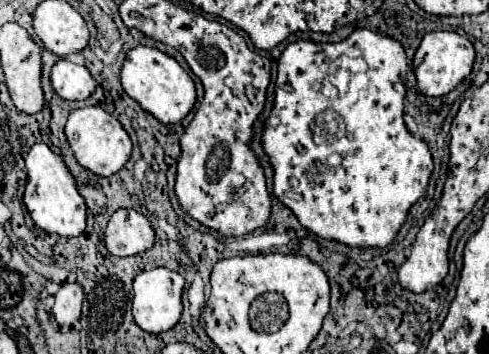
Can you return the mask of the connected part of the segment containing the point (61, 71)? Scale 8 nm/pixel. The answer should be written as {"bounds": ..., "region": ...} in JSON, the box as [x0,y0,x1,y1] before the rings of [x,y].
{"bounds":[51,60,95,100],"region":[[[59,60],[51,68],[51,88],[63,100],[85,100],[95,90],[95,80],[85,66]]]}

